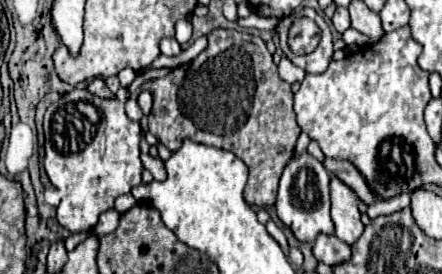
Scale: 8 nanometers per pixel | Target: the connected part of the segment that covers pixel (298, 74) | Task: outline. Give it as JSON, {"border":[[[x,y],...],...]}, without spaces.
{"border":[[[282,58],[280,64],[278,64],[278,70],[280,70],[280,78],[294,84],[294,82],[302,82],[306,72],[302,68],[298,68],[296,64],[292,64],[288,58]]]}

